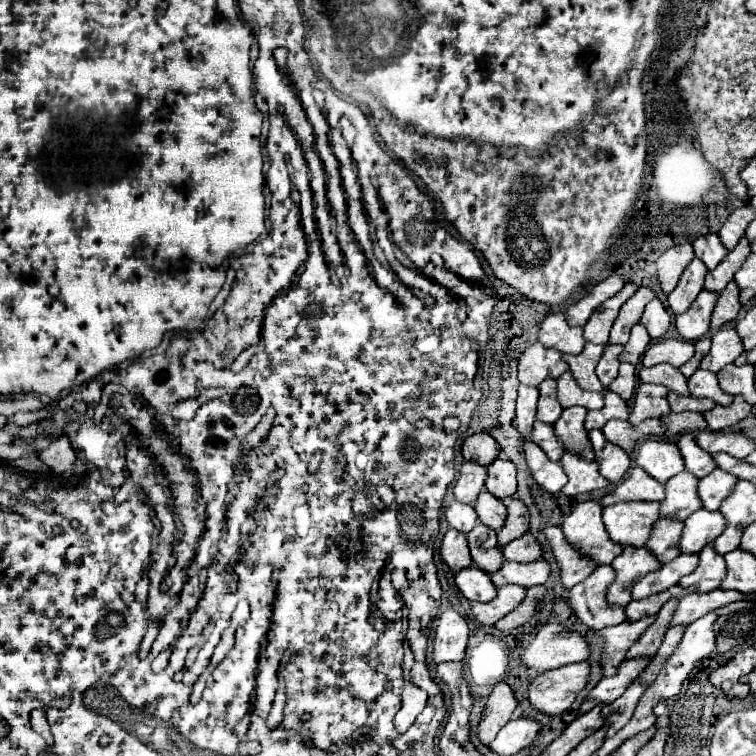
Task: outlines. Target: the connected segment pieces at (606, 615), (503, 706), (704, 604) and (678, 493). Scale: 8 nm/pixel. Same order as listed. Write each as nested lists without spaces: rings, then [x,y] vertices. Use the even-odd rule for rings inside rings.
[[[603,565],[597,567],[587,579],[583,579],[569,591],[569,607],[593,631],[603,629],[607,625],[619,625],[625,621],[625,609],[611,607],[605,601],[605,589],[613,579],[613,567]]]
[[[503,681],[499,685],[495,685],[495,689],[487,697],[487,705],[481,713],[481,721],[477,727],[479,741],[489,745],[495,739],[495,735],[499,733],[499,729],[509,721],[515,707],[517,707],[517,701],[515,701],[515,695],[509,689],[509,685]]]
[[[715,589],[707,595],[685,595],[675,613],[673,613],[673,619],[669,621],[669,627],[675,627],[675,625],[691,625],[693,621],[697,621],[699,617],[703,617],[705,613],[713,611],[713,609],[719,609],[723,605],[729,605],[733,601],[739,601],[739,599],[751,599],[749,595],[743,595],[739,591],[723,591],[723,589]]]
[[[681,471],[665,483],[665,499],[661,501],[661,515],[677,521],[685,521],[693,511],[701,507],[697,495],[697,477],[689,471]]]

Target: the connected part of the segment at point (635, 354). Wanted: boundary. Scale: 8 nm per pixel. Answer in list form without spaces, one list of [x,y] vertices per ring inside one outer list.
[[[637,323],[631,329],[631,337],[629,337],[629,341],[627,341],[627,345],[625,345],[625,349],[623,349],[623,353],[621,353],[619,359],[621,361],[627,361],[627,363],[633,363],[633,365],[639,363],[641,355],[649,347],[649,343],[651,343],[651,337],[649,337],[647,329],[641,323]]]

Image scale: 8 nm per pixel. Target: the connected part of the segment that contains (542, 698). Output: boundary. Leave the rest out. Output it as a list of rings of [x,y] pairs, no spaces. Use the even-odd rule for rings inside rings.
[[[573,663],[537,675],[529,683],[529,703],[543,715],[561,715],[575,701],[577,693],[585,687],[589,677],[589,663]]]

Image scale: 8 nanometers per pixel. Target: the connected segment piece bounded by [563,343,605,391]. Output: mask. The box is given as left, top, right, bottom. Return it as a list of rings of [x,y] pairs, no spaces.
[[[587,343],[583,353],[563,355],[563,359],[569,363],[569,369],[571,369],[575,381],[587,391],[603,391],[603,387],[595,375],[595,367],[603,355],[603,349],[605,349],[605,345]]]

